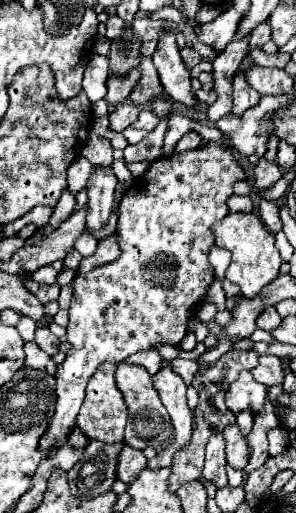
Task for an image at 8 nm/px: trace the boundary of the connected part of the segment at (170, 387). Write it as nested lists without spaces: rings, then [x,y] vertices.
[[[164,362],[162,372],[158,372],[158,376],[154,376],[154,388],[158,390],[158,396],[162,400],[162,404],[166,406],[166,410],[172,418],[172,426],[174,426],[172,442],[160,454],[156,454],[156,458],[152,458],[148,462],[148,466],[156,470],[156,468],[170,468],[172,456],[178,450],[188,446],[188,442],[192,438],[192,410],[186,404],[186,384],[170,368],[170,362]]]

